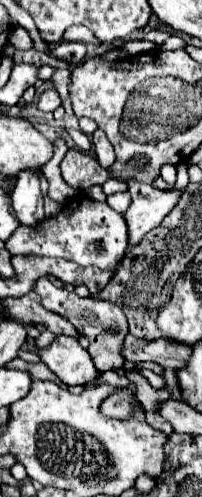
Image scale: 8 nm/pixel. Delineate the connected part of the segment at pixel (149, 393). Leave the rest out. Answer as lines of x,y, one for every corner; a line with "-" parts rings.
136,368
130,371
123,369
123,371
126,377
137,385
135,397
143,405
145,411
157,411
161,403
165,403
165,401
171,399
171,395
169,395
167,389
161,389
161,391
159,389
153,389
148,380

